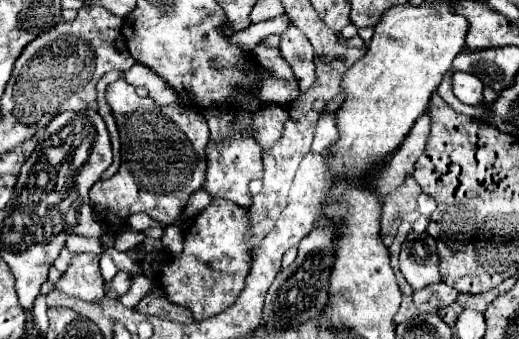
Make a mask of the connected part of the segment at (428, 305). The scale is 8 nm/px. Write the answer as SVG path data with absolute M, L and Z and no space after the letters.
M438 282L438 284L430 284L428 288L416 290L414 304L420 314L428 314L428 312L436 312L442 306L452 304L456 300L456 296L458 296L458 292L454 288L450 288L444 282Z

